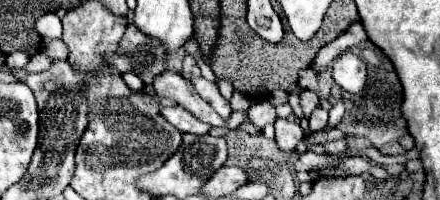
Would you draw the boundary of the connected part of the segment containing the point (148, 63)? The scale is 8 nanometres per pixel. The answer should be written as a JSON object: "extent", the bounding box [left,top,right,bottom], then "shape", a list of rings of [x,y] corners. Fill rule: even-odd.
{"extent":[108,25,166,85],"shape":[[[136,25],[126,27],[118,53],[108,55],[108,63],[114,71],[134,71],[146,85],[152,85],[152,75],[166,69],[166,61],[166,47],[162,47],[158,39],[152,39],[136,29]]]}

